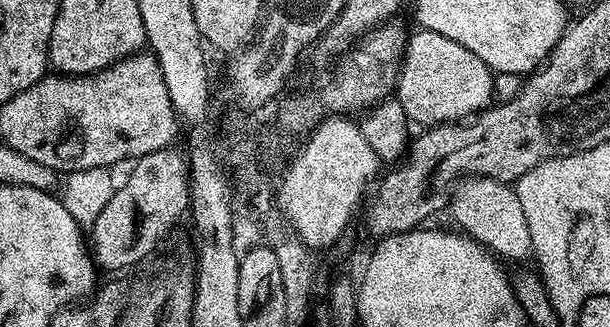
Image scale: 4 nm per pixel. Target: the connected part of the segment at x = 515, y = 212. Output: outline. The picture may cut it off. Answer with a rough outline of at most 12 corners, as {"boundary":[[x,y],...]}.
{"boundary":[[461,180],[450,193],[459,228],[497,258],[533,256],[511,184]]}

